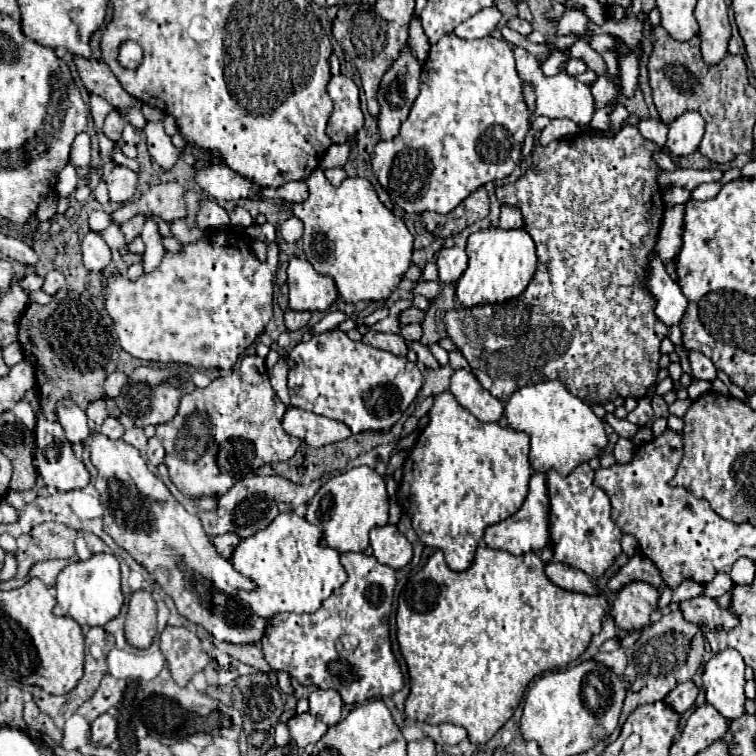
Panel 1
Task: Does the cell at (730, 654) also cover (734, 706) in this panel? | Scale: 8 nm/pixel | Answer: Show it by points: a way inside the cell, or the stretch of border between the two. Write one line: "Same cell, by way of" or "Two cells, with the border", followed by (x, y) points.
Same cell, by way of (730, 669)

